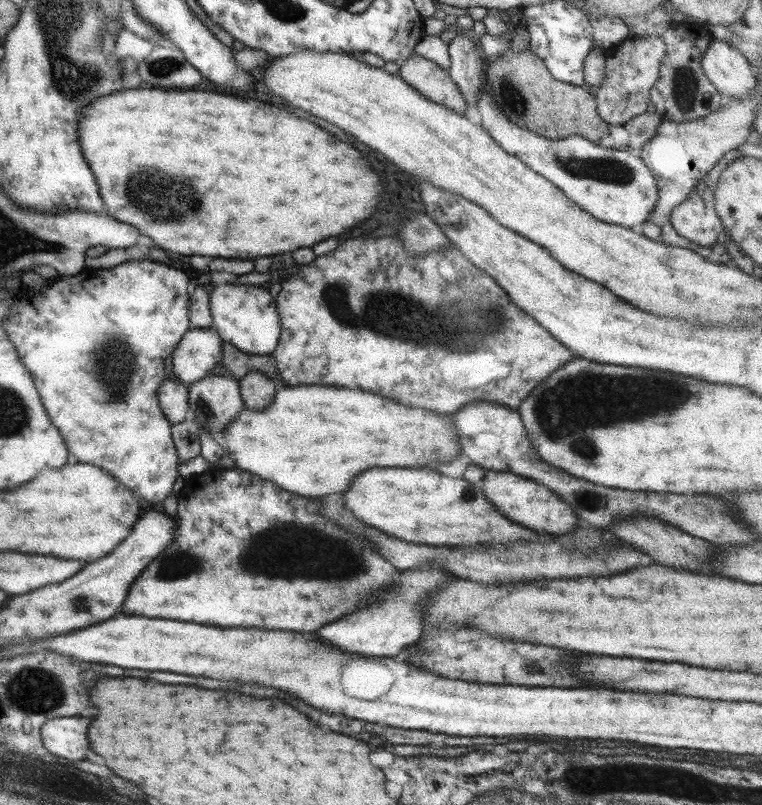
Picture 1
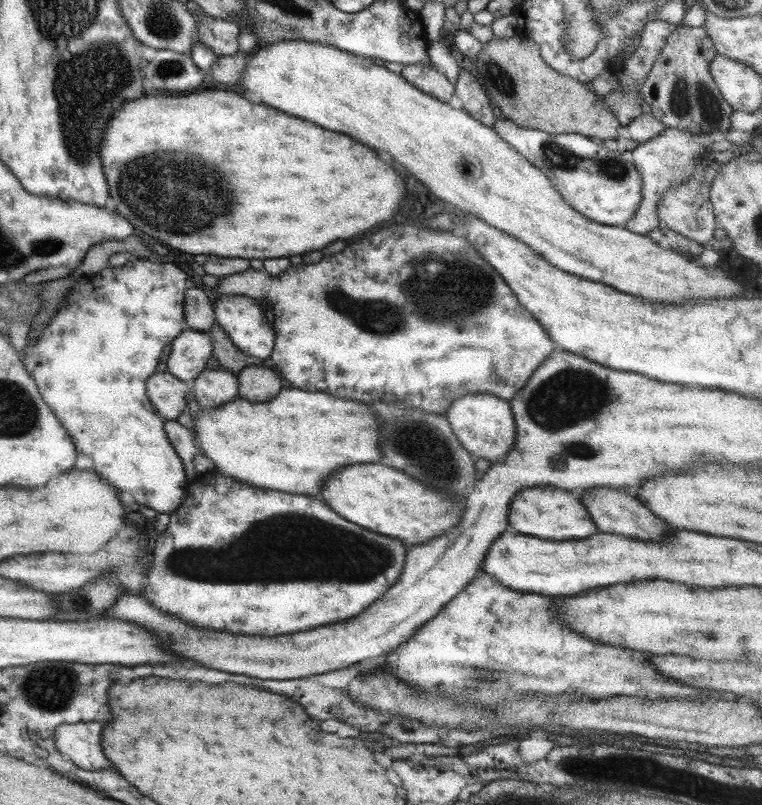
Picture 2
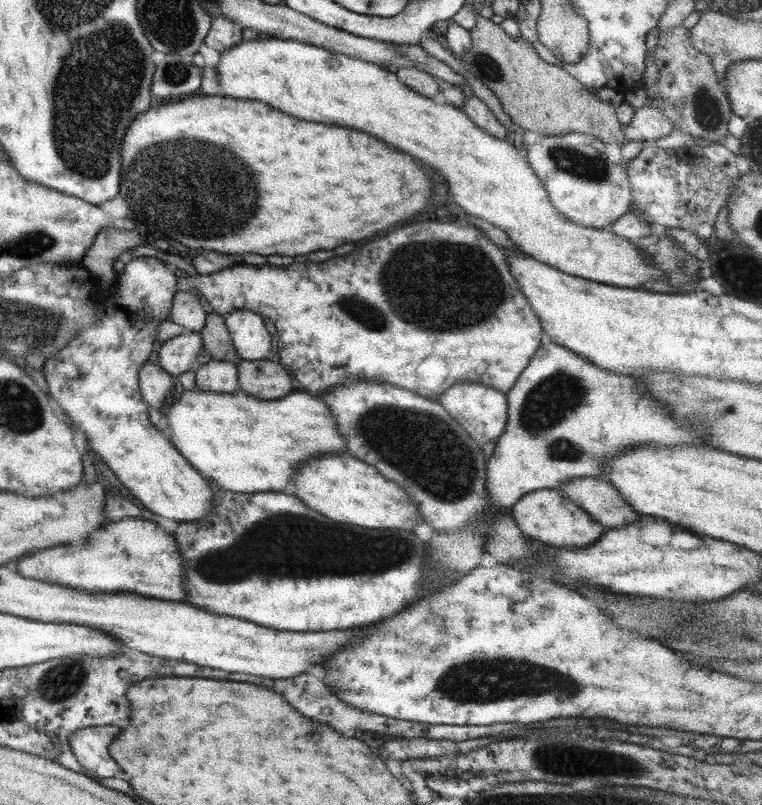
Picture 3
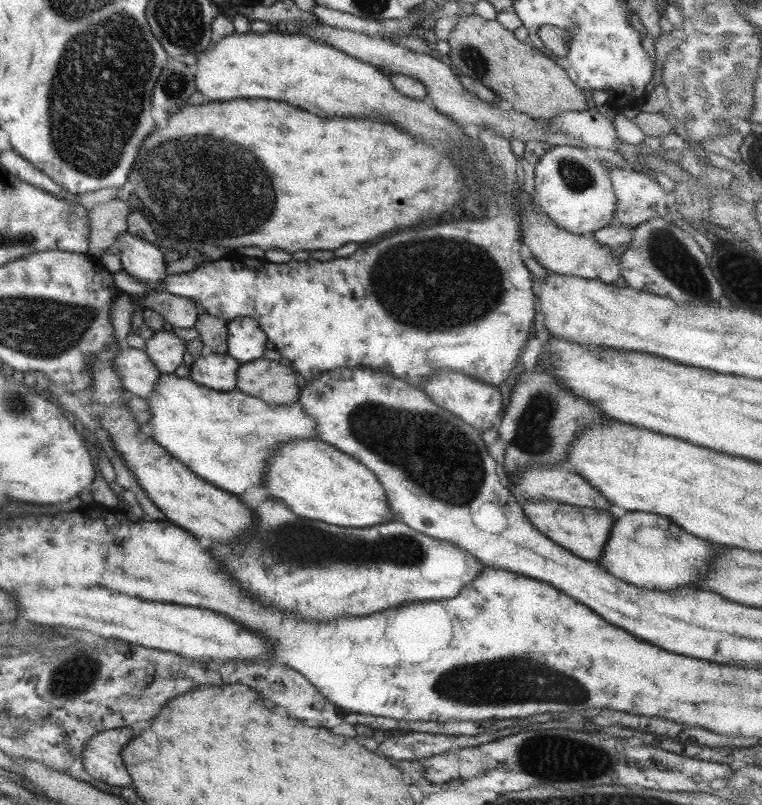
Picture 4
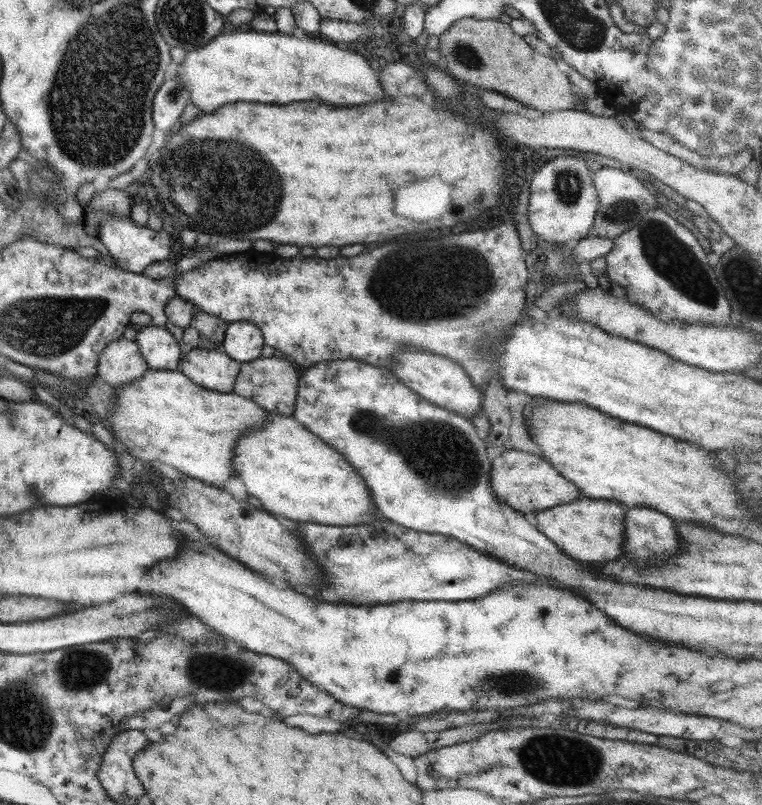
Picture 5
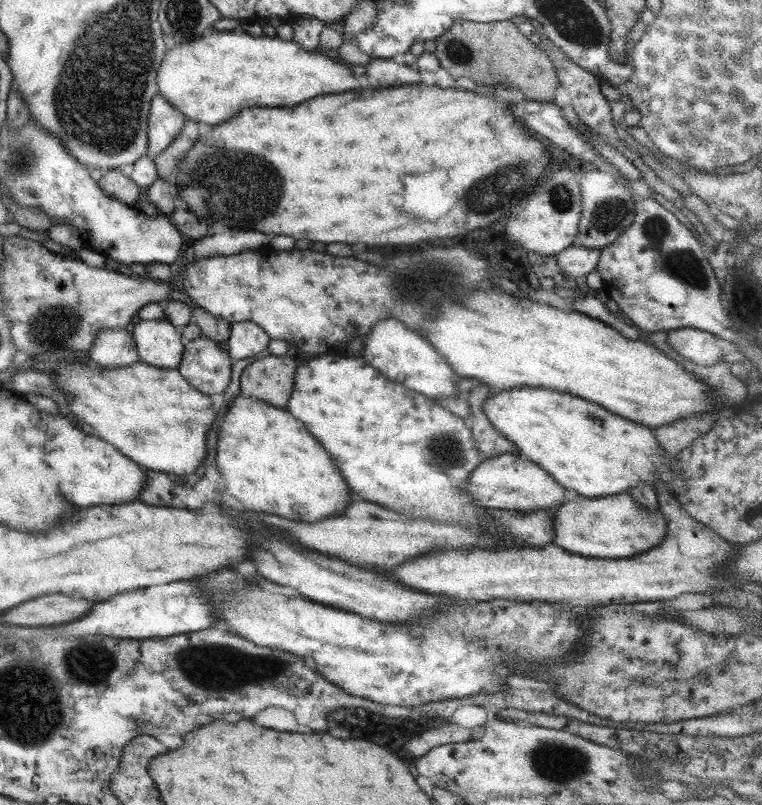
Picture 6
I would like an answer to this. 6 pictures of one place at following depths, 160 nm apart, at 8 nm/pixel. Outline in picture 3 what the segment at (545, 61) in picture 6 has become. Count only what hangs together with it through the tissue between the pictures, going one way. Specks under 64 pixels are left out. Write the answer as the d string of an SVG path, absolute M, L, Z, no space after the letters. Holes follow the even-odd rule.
M475 14L475 27L470 32L471 49L457 56L469 75L484 84L500 102L501 108L515 128L535 134L579 133L594 136L603 144L625 144L616 108L589 93L561 67L546 64L531 44L519 36L505 33L497 24Z

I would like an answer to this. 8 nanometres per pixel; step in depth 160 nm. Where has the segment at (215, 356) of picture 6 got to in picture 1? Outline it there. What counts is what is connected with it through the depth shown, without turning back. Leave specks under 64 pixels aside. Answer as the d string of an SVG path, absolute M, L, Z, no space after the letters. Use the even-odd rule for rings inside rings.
M207 375L186 387L188 392L189 418L203 430L218 438L244 409L233 377Z

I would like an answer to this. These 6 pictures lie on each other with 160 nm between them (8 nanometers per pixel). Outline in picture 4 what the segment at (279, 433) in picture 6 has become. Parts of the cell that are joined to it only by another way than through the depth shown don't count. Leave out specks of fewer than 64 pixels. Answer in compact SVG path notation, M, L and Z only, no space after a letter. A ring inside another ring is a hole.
M317 438L278 444L263 472L261 481L267 497L283 501L285 507L303 518L345 528L365 528L394 520L381 483L367 467Z

